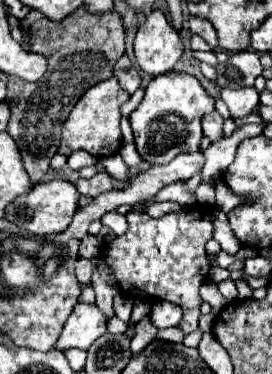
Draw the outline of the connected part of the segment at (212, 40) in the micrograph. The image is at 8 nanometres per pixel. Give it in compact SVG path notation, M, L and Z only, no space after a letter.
M190 16L190 32L204 38L206 44L216 50L218 48L218 36L216 36L216 30L212 28L212 24L208 24L208 20L200 20L196 16Z

